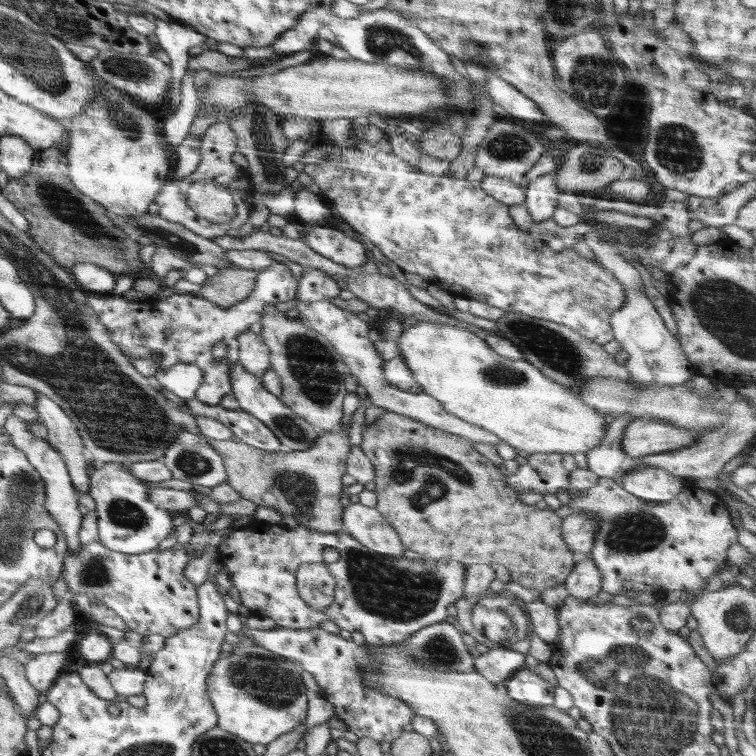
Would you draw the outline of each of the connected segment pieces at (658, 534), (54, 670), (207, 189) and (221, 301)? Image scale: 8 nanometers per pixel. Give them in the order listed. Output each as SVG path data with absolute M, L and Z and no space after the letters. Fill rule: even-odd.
M599 477L598 482L584 492L572 490L572 500L567 506L574 513L586 513L598 519L595 532L595 544L590 557L597 564L601 574L601 590L612 595L636 594L641 592L656 593L660 589L668 592L699 592L705 587L710 577L717 575L726 563L727 550L737 542L737 530L730 520L729 506L714 491L702 492L688 484L676 498L666 503L646 502L629 493L616 478ZM624 581L633 583L633 592L625 590Z
M50 652L34 655L24 665L27 681L32 685L40 696L46 696L47 690L59 677L60 670L66 664L66 652Z
M214 182L192 183L186 203L197 215L220 225L232 222L237 213L230 190Z
M219 269L217 274L208 277L201 285L199 296L224 309L237 305L242 300L249 297L249 294L255 289L257 271L252 269Z

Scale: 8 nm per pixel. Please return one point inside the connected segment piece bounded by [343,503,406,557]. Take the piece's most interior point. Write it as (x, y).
(365, 524)

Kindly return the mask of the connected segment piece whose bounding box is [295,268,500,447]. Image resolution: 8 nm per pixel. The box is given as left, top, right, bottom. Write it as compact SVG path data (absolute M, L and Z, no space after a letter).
M305 268L303 275L299 279L296 289L295 308L298 310L299 320L304 326L315 330L318 334L326 337L326 340L334 347L334 350L342 357L344 364L350 368L352 376L358 379L359 386L366 389L367 397L374 406L381 407L387 412L402 414L403 416L418 420L424 425L432 426L448 432L452 435L464 437L472 443L486 443L495 447L500 442L494 434L479 428L479 426L450 414L438 403L438 400L430 395L420 392L412 395L406 390L400 390L392 386L388 380L384 379L384 363L374 348L373 343L368 339L370 324L361 320L358 315L336 307L330 300L339 296L341 288L334 279L319 271L318 269Z

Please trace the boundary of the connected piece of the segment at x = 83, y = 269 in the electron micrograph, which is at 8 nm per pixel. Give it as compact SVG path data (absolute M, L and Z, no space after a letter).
M76 263L70 272L88 292L100 295L112 294L117 276L104 267L92 263Z

